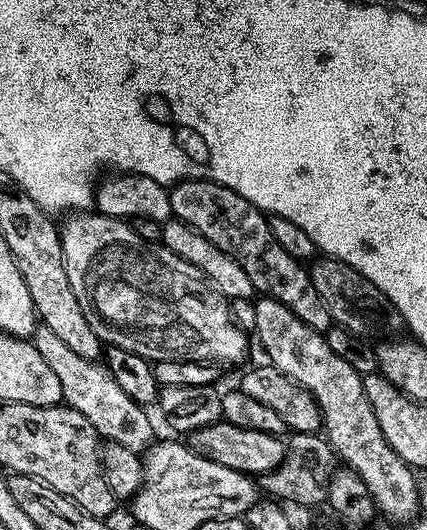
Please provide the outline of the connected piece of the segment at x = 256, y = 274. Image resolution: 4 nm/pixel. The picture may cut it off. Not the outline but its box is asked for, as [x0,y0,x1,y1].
[169,179,332,333]

